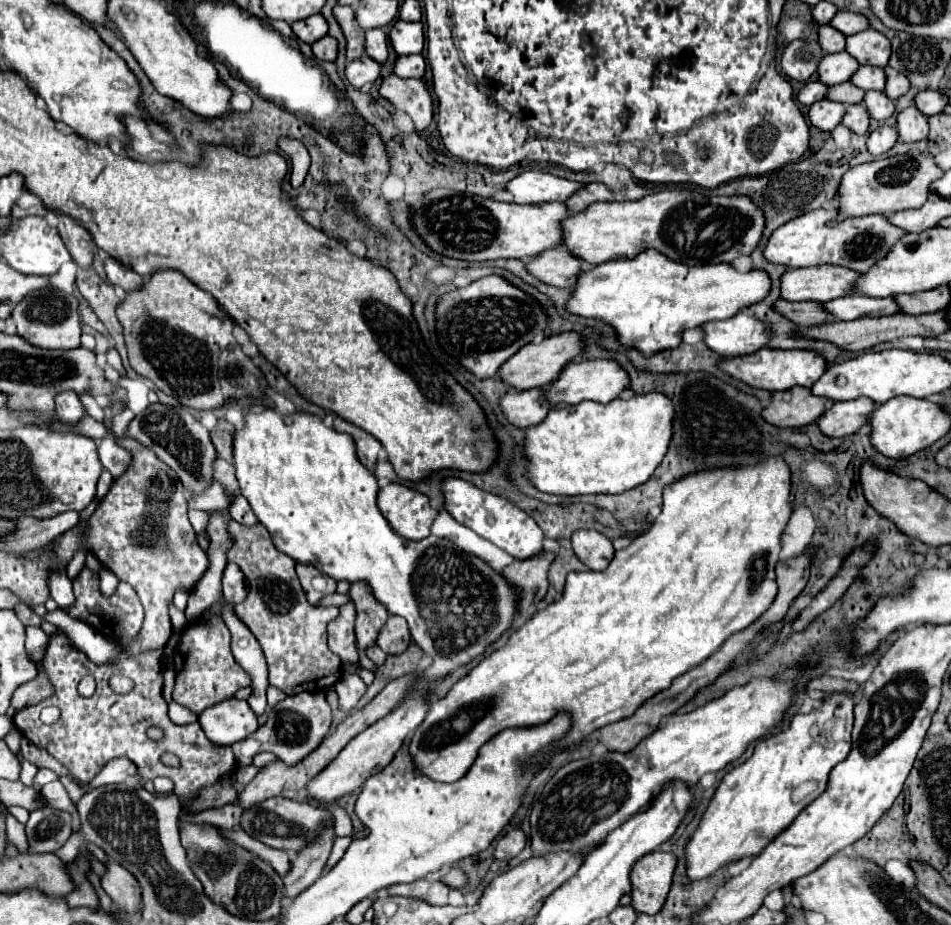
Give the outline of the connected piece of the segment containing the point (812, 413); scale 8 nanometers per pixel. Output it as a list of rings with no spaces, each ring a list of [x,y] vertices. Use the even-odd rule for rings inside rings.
[[[806,387],[778,391],[772,403],[762,411],[762,417],[776,427],[804,427],[816,421],[826,411],[828,399],[814,397]]]

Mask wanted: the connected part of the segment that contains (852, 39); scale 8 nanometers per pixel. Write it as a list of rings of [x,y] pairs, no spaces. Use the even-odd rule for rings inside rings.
[[[866,29],[846,37],[846,51],[856,57],[860,65],[886,67],[890,59],[890,39],[876,29]]]

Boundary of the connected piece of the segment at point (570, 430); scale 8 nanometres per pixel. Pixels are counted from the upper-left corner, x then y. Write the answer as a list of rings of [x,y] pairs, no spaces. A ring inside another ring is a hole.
[[[644,393],[644,395],[634,395],[632,399],[614,399],[606,405],[602,403],[594,403],[594,401],[582,401],[578,405],[564,405],[564,407],[554,407],[550,409],[548,417],[540,423],[534,425],[530,429],[526,429],[526,455],[530,459],[528,465],[528,475],[530,481],[544,493],[554,493],[554,495],[588,495],[588,493],[624,493],[628,489],[634,489],[638,485],[642,485],[656,469],[656,465],[662,461],[662,457],[666,455],[666,449],[670,445],[670,437],[672,437],[672,421],[674,421],[674,405],[670,405],[670,397],[666,397],[664,393]]]

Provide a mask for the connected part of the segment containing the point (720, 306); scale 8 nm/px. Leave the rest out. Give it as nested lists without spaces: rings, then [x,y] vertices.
[[[648,249],[634,259],[614,259],[614,261],[596,265],[594,269],[582,273],[568,301],[568,311],[582,315],[582,317],[596,317],[596,319],[610,323],[616,329],[622,345],[636,347],[644,355],[653,355],[664,349],[674,349],[680,343],[682,333],[690,327],[700,327],[708,321],[720,321],[720,319],[734,317],[742,309],[754,303],[760,303],[770,293],[770,289],[772,289],[770,275],[762,269],[740,273],[730,263],[688,267],[678,261],[670,261],[666,255],[658,253],[656,249]]]

